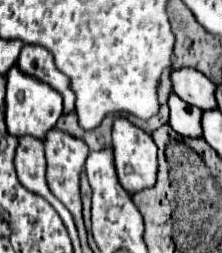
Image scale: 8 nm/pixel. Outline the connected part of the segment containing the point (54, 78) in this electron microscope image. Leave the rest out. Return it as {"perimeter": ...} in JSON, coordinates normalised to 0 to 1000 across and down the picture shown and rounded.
{"perimeter":[[[108,182],[81,229],[81,269],[117,300],[207,324],[288,387],[288,451],[333,435],[333,364],[315,364],[315,316],[243,261],[243,229],[189,182]]]}

